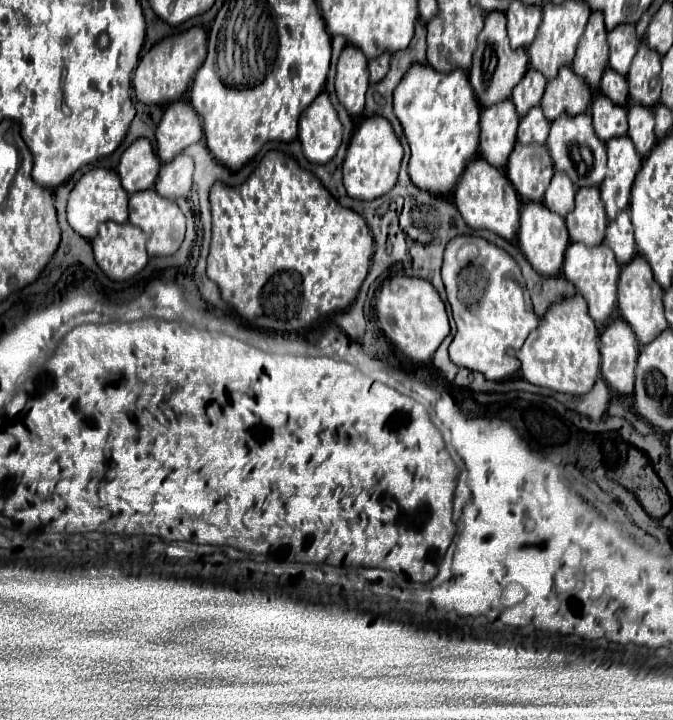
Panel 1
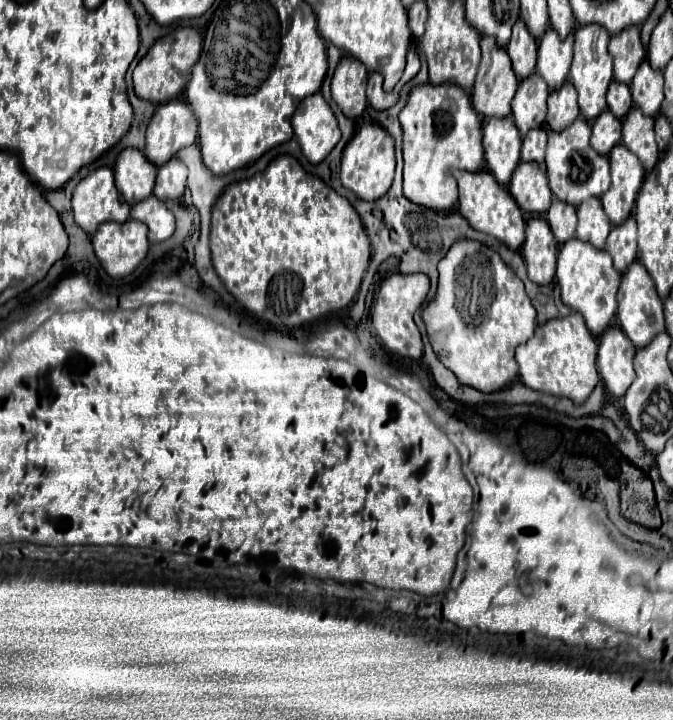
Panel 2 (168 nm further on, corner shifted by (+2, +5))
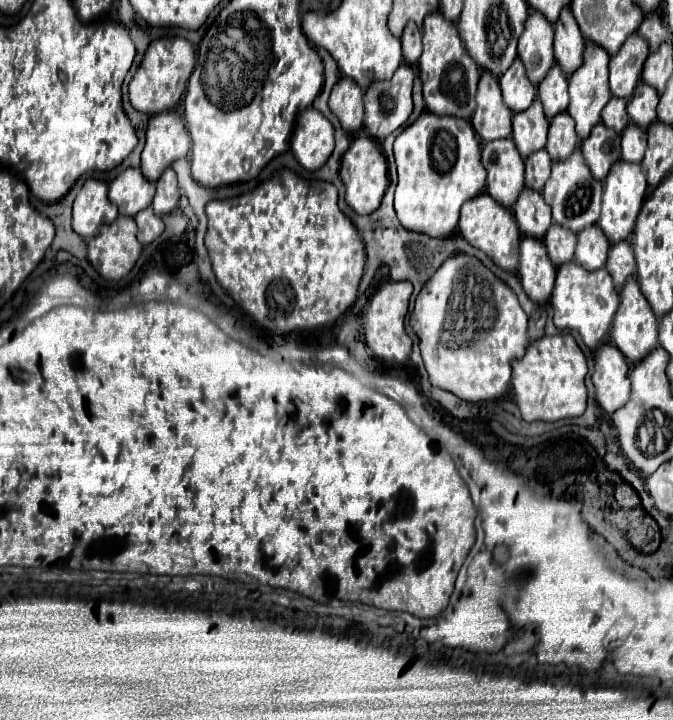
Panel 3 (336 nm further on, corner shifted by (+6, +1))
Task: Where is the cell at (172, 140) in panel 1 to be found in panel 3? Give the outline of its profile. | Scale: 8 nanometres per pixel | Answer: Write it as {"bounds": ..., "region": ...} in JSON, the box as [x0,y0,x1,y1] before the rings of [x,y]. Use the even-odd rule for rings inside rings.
{"bounds":[142,111,190,181],"region":[[[164,111],[150,117],[146,145],[142,151],[142,173],[156,181],[160,173],[190,151],[190,137],[182,117],[176,111]]]}

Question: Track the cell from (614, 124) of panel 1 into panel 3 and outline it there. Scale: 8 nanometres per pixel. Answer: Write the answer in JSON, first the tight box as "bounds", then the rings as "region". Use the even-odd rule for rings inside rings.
{"bounds":[582,123,620,181],"region":[[[600,123],[582,141],[582,151],[592,175],[602,181],[608,175],[610,165],[620,159],[620,135]]]}

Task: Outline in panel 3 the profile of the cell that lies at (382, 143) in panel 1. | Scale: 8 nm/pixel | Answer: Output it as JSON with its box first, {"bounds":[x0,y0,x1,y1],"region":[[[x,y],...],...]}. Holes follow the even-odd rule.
{"bounds":[340,135,388,215],"region":[[[358,135],[340,161],[340,177],[346,185],[346,203],[358,213],[368,215],[378,209],[380,199],[388,187],[388,163],[382,153],[382,147],[376,139],[368,135]]]}

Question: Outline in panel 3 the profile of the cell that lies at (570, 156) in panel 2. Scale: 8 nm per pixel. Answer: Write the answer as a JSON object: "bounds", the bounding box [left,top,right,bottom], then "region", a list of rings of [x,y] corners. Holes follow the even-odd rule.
{"bounds":[544,147,602,233],"region":[[[580,147],[572,151],[572,155],[564,161],[552,161],[550,177],[544,185],[544,199],[552,207],[552,219],[554,223],[564,225],[566,229],[572,229],[574,233],[580,233],[586,225],[592,225],[598,221],[600,215],[600,197],[602,197],[602,181],[594,179]]]}

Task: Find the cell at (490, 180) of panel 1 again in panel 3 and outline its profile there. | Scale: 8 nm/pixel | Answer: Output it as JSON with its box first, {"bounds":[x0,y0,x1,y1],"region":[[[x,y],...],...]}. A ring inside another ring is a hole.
{"bounds":[458,193,520,271],"region":[[[480,193],[468,203],[464,203],[464,209],[460,213],[458,223],[460,235],[472,245],[482,249],[488,257],[494,259],[496,265],[500,265],[506,271],[516,271],[518,267],[518,249],[520,249],[520,229],[516,225],[516,219],[512,217],[512,211],[494,201],[488,193]]]}

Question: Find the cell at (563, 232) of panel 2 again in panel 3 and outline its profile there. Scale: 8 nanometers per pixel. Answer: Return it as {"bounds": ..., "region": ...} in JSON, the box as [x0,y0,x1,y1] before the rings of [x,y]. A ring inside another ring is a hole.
{"bounds":[544,223,576,265],"region":[[[554,223],[546,237],[544,237],[544,245],[548,249],[548,255],[552,259],[554,265],[562,265],[566,261],[574,259],[574,249],[576,249],[576,235],[570,229],[564,229],[562,225]]]}

